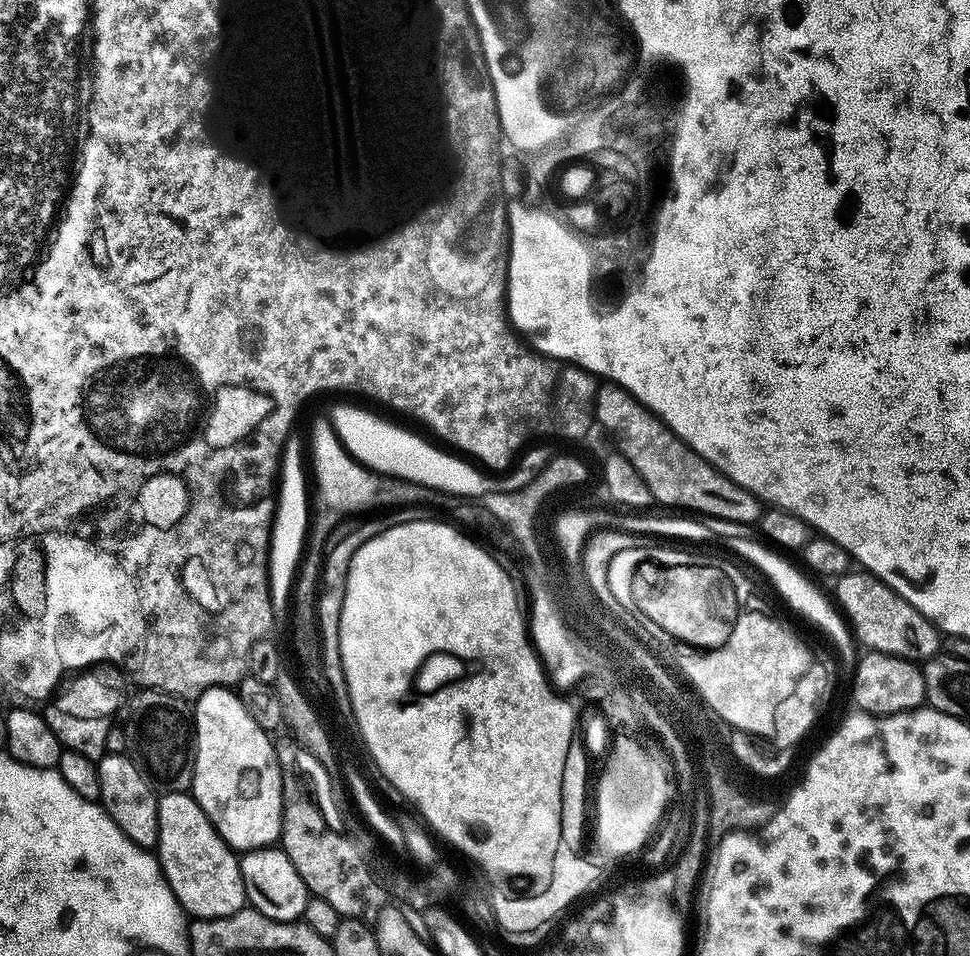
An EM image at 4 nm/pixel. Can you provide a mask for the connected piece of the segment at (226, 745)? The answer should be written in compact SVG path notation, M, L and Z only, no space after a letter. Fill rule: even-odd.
M217 686L208 688L199 693L194 700L194 751L196 761L192 767L192 787L190 794L198 802L198 806L202 806L202 810L210 818L210 822L218 830L218 834L226 841L233 850L239 850L241 853L251 852L253 848L266 848L275 845L280 839L280 827L282 826L282 810L284 809L284 773L278 755L277 745L272 745L273 737L262 730L262 726L258 726L258 722L254 722L254 718L250 718L250 714L246 710L246 706L242 706L239 695L231 687Z

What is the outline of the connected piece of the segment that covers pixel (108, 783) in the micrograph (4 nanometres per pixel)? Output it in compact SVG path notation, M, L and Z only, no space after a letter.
M106 754L97 763L100 783L99 803L105 813L140 848L155 849L158 842L158 792L136 761L124 756Z

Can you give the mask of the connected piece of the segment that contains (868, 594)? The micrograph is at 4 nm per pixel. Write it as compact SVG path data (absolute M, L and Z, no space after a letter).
M849 570L843 576L835 577L835 603L852 629L853 637L870 652L881 652L901 656L907 660L923 662L941 651L942 633L928 617L923 616L906 598L899 596L871 572Z

